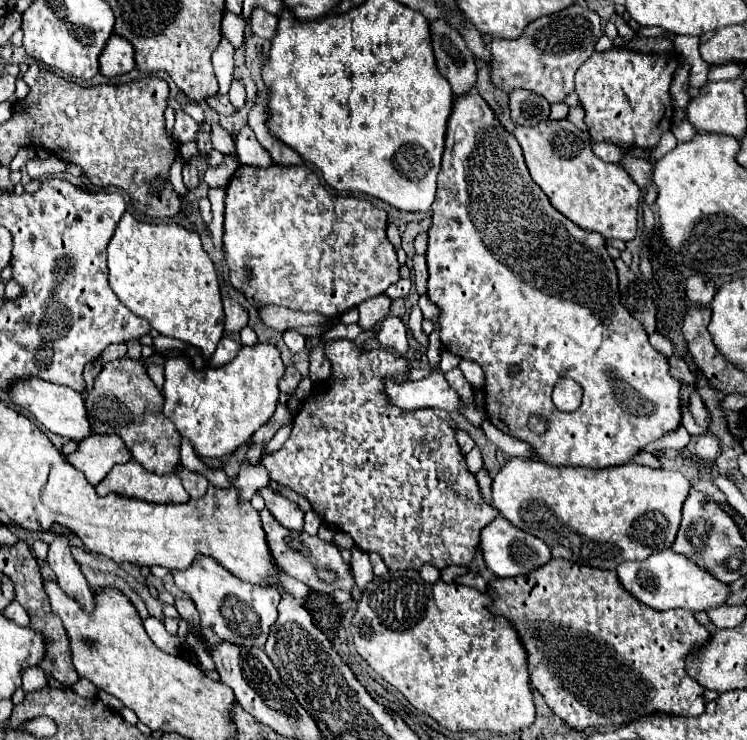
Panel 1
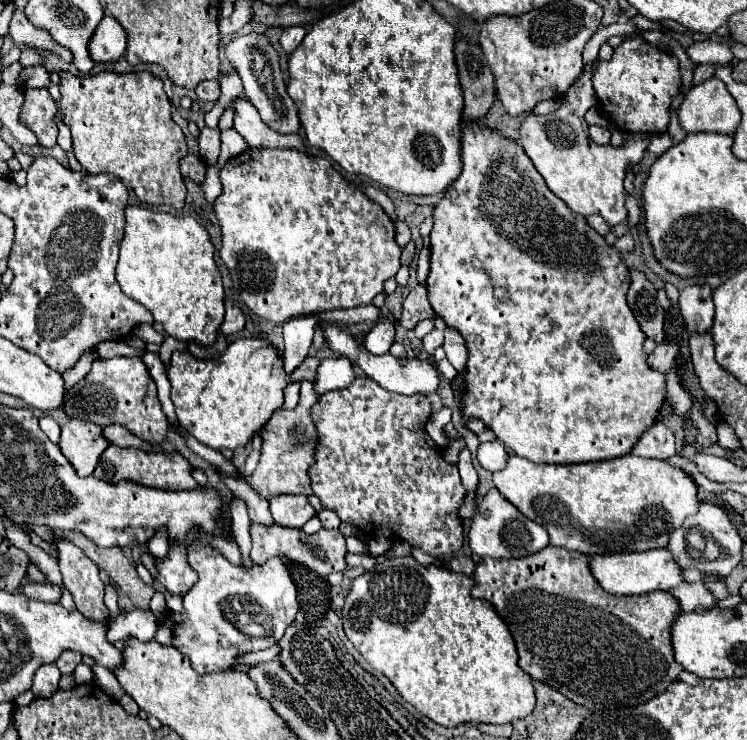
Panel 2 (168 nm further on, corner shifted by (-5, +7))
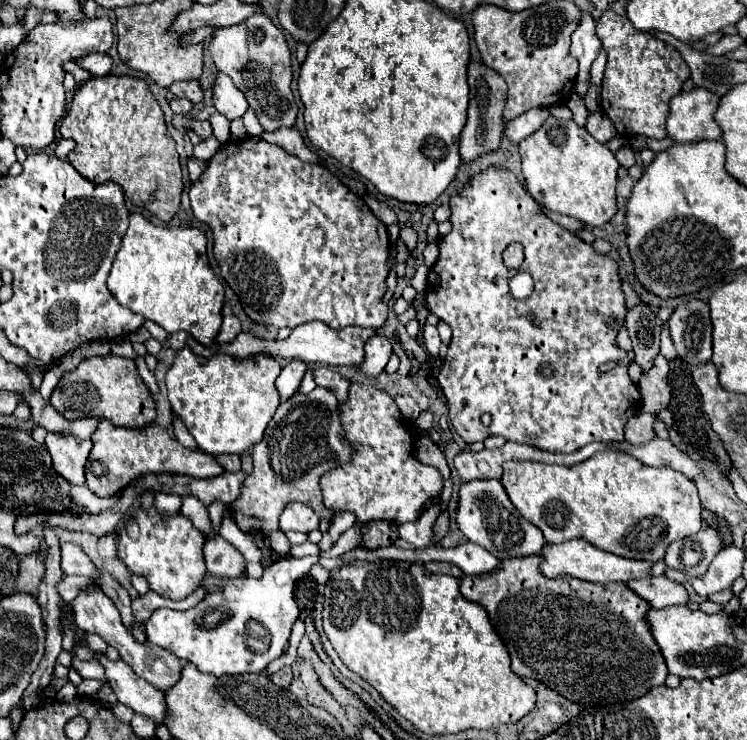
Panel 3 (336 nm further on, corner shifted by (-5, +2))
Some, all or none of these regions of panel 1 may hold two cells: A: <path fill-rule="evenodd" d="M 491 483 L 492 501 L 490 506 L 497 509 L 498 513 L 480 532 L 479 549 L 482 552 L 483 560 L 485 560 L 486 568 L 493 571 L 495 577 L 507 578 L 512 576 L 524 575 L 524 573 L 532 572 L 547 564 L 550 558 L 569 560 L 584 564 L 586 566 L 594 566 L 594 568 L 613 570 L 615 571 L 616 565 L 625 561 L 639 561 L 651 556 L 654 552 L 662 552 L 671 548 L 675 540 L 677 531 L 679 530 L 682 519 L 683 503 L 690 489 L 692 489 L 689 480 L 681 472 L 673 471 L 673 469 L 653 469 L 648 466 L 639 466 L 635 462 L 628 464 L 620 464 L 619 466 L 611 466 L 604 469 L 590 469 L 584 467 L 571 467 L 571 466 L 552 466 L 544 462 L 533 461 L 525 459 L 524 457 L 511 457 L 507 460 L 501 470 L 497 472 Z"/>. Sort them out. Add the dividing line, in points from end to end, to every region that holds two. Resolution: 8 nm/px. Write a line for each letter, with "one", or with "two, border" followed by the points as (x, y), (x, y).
A: two, border (498, 513), (506, 517), (517, 527), (538, 537), (548, 548), (551, 557)

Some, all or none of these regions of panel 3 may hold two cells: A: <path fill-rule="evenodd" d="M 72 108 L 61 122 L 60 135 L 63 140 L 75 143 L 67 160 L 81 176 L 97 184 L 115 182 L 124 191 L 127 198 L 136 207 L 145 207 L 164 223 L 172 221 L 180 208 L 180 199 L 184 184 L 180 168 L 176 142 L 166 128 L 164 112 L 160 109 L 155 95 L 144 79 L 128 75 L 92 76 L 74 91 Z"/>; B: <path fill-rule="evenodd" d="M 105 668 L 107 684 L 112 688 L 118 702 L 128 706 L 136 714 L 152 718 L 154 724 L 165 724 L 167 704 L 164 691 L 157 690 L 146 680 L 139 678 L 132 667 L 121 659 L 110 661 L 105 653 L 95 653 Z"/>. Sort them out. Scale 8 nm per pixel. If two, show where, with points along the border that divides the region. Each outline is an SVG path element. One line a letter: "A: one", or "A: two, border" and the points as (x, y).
A: one
B: one

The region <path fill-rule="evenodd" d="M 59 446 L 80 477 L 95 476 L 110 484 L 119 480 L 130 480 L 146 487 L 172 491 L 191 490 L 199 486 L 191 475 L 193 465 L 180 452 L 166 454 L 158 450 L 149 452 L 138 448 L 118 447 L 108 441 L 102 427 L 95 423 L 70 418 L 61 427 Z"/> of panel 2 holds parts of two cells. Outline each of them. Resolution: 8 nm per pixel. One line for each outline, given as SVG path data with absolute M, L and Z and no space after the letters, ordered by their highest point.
M70 418L61 427L59 446L78 476L86 477L93 476L102 453L111 442L104 436L102 427Z
M111 444L104 450L93 476L110 484L119 480L130 480L146 487L163 490L184 491L198 488L198 483L191 475L193 465L180 452L166 454L161 451L149 452L138 448L118 447Z

